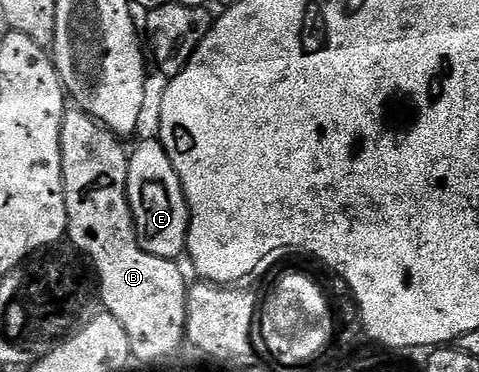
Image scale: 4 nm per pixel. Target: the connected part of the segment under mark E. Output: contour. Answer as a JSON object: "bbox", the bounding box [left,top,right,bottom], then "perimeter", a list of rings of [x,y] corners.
{"bbox":[128,139,192,261],"perimeter":[[[158,139],[144,141],[128,154],[128,202],[143,249],[167,261],[185,256],[192,213],[182,183],[174,171],[174,163]]]}

